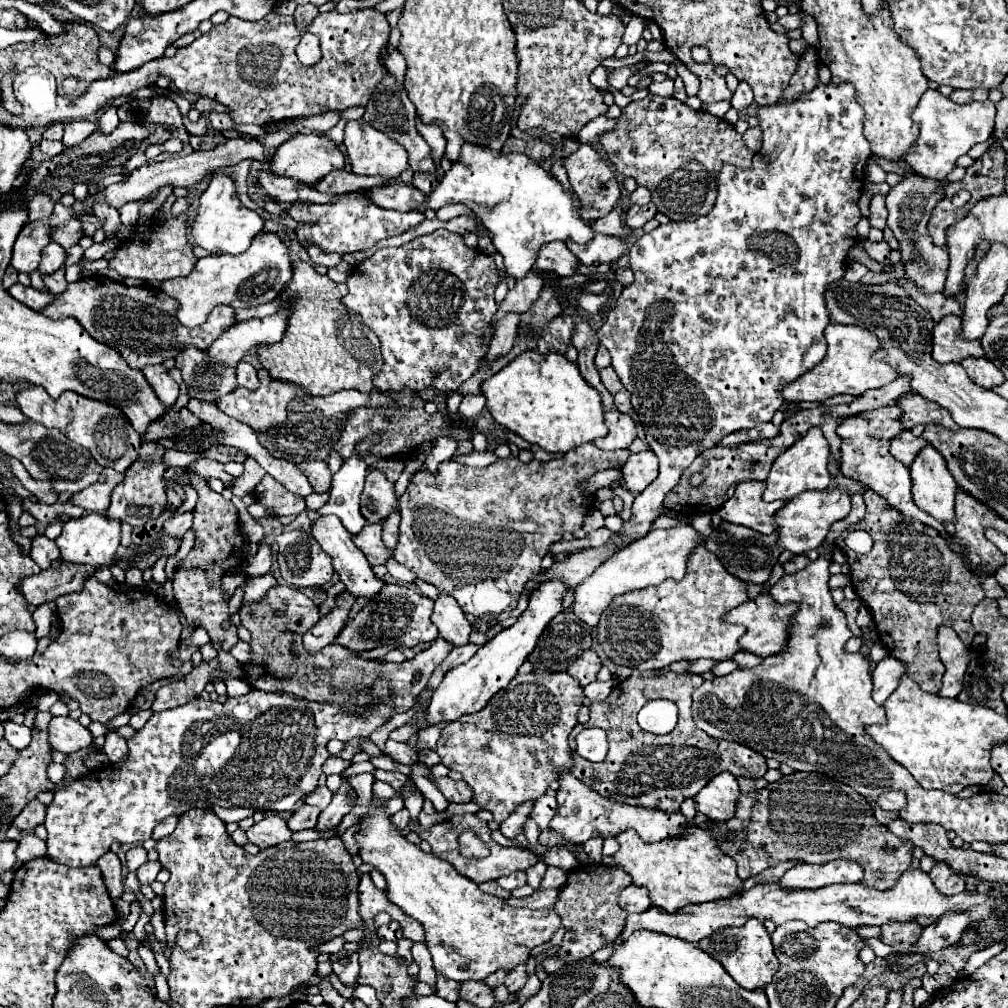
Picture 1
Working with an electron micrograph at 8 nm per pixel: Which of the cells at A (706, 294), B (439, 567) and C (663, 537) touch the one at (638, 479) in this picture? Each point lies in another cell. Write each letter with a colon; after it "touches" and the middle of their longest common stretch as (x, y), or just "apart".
A: touches (656, 475)
B: touches (625, 461)
C: apart

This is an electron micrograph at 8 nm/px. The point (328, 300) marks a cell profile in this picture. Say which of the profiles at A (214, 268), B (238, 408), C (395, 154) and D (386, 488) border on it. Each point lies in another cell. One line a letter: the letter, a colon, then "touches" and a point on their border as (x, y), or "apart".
A: touches (287, 282)
B: touches (294, 384)
C: apart
D: apart

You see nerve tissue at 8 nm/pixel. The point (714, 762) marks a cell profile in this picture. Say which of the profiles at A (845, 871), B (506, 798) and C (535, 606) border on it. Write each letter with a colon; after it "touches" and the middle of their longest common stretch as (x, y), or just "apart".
A: apart
B: touches (572, 763)
C: apart

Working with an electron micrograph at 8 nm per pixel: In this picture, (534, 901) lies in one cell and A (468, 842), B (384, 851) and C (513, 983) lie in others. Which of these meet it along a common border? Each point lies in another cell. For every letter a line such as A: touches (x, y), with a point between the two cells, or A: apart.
A: apart
B: touches (526, 907)
C: apart

